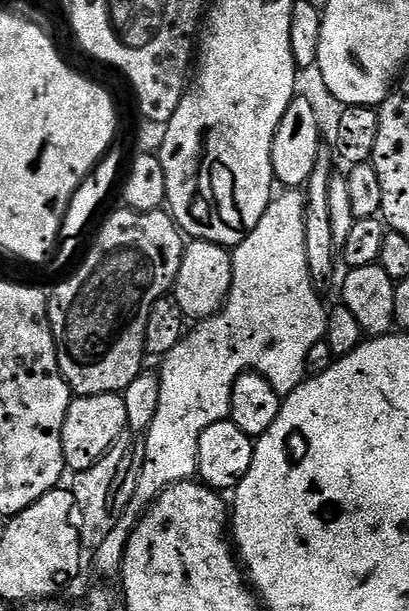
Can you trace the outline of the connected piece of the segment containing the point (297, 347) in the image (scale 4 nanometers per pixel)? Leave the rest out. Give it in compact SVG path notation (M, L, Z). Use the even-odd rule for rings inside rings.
M283 192L284 195L271 200L261 216L260 223L249 233L241 244L235 246L233 259L233 281L225 305L213 317L205 318L189 330L182 342L161 358L162 371L159 379L160 399L155 418L144 433L146 458L142 464L142 474L136 483L136 491L128 503L126 511L120 515L116 527L108 534L108 539L92 550L94 569L102 577L117 578L122 571L122 560L130 533L138 526L138 520L153 505L154 500L168 487L181 481L189 481L198 472L198 452L200 435L212 423L220 423L230 416L232 387L241 373L256 372L266 377L268 383L280 395L291 393L308 374L308 351L320 343L326 335L327 306L324 307L321 294L311 282L307 270L307 252L304 246L304 219L306 218L306 196L303 192Z

